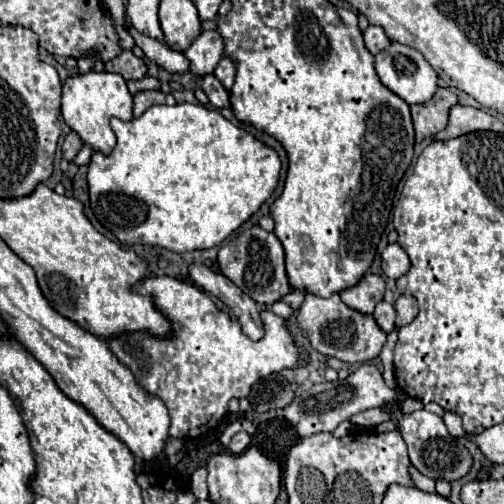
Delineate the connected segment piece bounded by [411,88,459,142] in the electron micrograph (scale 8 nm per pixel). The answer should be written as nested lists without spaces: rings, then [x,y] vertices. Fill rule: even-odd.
[[[439,88],[435,96],[423,104],[413,104],[411,116],[415,126],[415,142],[435,136],[447,128],[449,108],[453,108],[453,104],[459,104],[459,98],[449,88]]]

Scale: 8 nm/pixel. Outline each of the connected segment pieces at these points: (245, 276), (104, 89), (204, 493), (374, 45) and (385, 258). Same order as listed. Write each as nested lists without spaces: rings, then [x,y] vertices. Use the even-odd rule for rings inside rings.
[[[253,226],[245,232],[241,232],[237,238],[227,242],[225,246],[219,248],[219,268],[221,272],[237,284],[247,296],[251,296],[259,306],[271,308],[279,298],[289,294],[293,288],[287,278],[285,270],[285,250],[279,238],[273,232],[267,232],[259,226]]]
[[[91,70],[87,74],[75,74],[67,78],[63,84],[63,100],[61,100],[63,120],[73,132],[81,136],[81,142],[85,146],[93,148],[93,152],[101,152],[109,156],[109,152],[115,148],[115,134],[109,126],[109,120],[113,116],[117,116],[119,120],[131,120],[133,118],[131,108],[133,108],[133,96],[129,94],[121,74]]]
[[[199,468],[199,470],[193,472],[193,476],[191,476],[191,488],[193,488],[193,492],[195,492],[195,496],[197,496],[199,500],[209,500],[209,490],[207,490],[205,478],[207,478],[207,470],[205,470],[205,468]]]
[[[369,26],[363,32],[363,36],[365,36],[365,46],[367,46],[367,50],[371,54],[377,54],[377,52],[381,52],[381,50],[391,46],[391,40],[387,38],[387,34],[383,32],[381,26]]]
[[[389,244],[381,254],[381,268],[387,278],[399,280],[409,272],[409,256],[399,244]]]

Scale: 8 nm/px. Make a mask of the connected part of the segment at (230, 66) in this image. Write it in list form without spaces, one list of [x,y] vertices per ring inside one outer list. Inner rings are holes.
[[[225,56],[225,58],[217,64],[213,76],[215,76],[215,78],[225,86],[225,90],[229,92],[231,86],[233,86],[233,82],[235,82],[235,64]]]

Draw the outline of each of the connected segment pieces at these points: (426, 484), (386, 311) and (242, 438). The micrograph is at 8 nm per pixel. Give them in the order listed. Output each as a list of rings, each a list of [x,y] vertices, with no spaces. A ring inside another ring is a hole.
[[[411,466],[411,476],[413,476],[415,486],[417,486],[419,490],[423,490],[423,492],[435,492],[435,482],[433,482],[431,478],[427,478],[427,476],[419,474],[413,466]]]
[[[381,300],[377,306],[375,306],[375,312],[373,312],[377,324],[389,334],[393,328],[395,328],[395,308],[393,304]]]
[[[239,432],[239,434],[235,434],[235,436],[231,438],[229,450],[231,450],[233,454],[241,454],[241,452],[245,452],[245,448],[249,448],[249,444],[251,444],[251,438],[249,438],[249,434],[245,434],[245,432]]]

